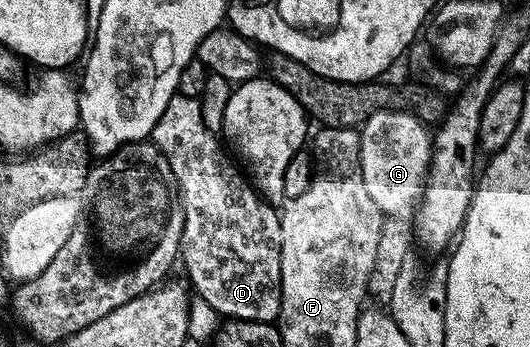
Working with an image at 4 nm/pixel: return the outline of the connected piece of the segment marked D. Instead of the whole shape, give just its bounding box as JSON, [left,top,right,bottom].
[150,92,280,323]

